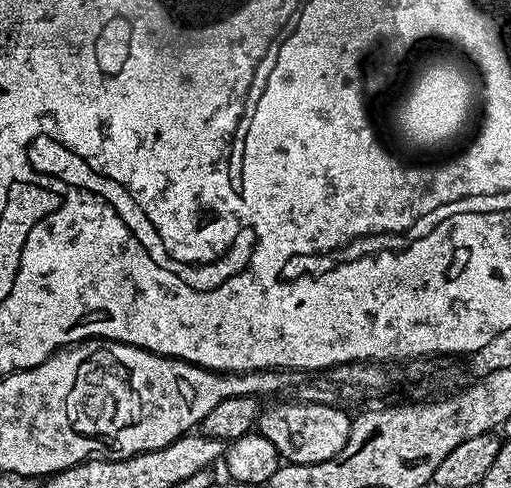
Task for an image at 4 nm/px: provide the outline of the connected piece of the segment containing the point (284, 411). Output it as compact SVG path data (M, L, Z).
M296 400L296 402L279 402L276 406L264 405L259 411L257 430L265 440L269 440L269 444L273 444L273 448L284 463L321 464L321 460L333 460L333 456L337 456L337 452L345 448L351 431L351 420L352 415L338 410L335 404Z

